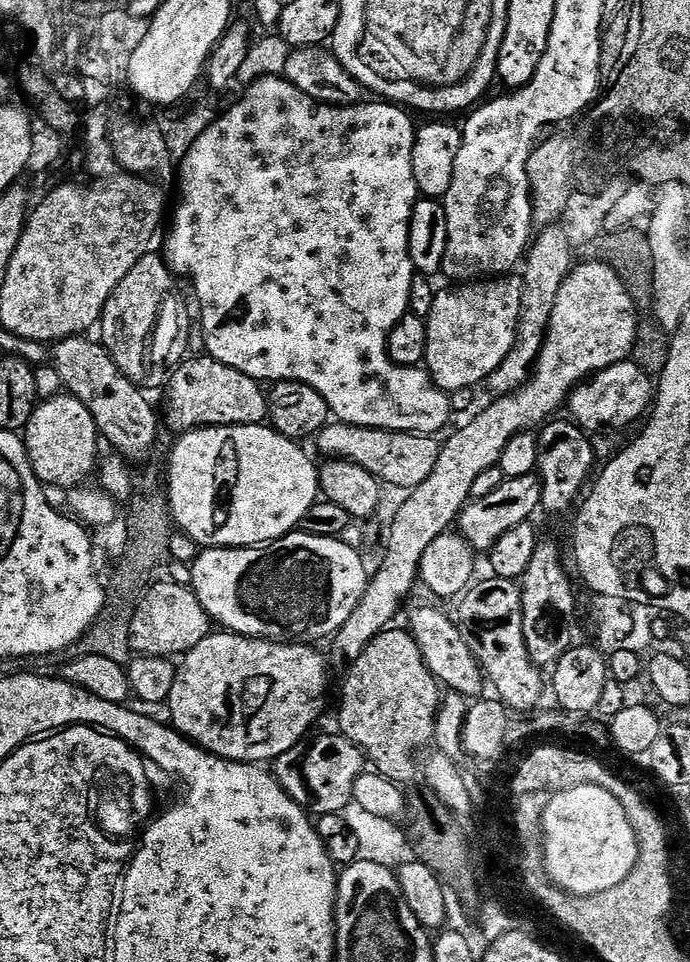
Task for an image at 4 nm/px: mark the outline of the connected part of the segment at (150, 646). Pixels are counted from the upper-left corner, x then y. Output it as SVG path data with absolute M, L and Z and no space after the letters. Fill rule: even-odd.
M149 583L130 613L128 626L129 640L133 653L142 656L183 657L198 642L212 635L214 621L206 614L202 602L192 593L191 587L184 584Z

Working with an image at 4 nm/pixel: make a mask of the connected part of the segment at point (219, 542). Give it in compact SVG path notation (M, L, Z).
M267 423L263 424L231 424L230 426L218 426L217 428L196 428L193 432L183 433L176 445L171 445L166 459L166 493L169 500L169 508L175 527L185 532L194 542L198 542L204 548L255 548L261 544L268 544L287 536L289 532L299 529L302 518L310 506L318 502L320 496L320 470L317 461L312 461L303 452L301 445L295 440L278 434L275 428Z

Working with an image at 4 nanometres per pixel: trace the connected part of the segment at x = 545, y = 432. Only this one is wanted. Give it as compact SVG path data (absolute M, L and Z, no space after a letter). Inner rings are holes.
M565 420L547 421L541 430L537 433L539 442L539 456L536 459L537 473L540 478L540 505L543 511L556 516L569 510L572 502L581 495L581 488L585 484L593 466L594 466L594 450L586 438L587 433L578 424Z

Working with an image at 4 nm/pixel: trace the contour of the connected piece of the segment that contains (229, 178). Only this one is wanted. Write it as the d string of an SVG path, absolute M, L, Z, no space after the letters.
M283 75L262 77L260 80L247 85L243 92L244 97L233 108L225 107L215 122L194 142L193 148L184 155L180 164L182 166L180 168L179 165L178 168L178 180L180 176L180 205L176 208L176 217L172 220L172 229L168 232L168 241L165 242L164 249L162 249L163 255L167 259L168 267L172 269L173 273L180 278L189 276L192 279L193 286L196 287L196 296L200 299L198 324L204 328L207 355L213 356L215 360L222 362L226 366L234 366L234 370L242 370L242 374L246 374L250 378L261 382L269 382L268 380L272 380L271 382L297 380L314 390L318 390L318 394L322 394L322 398L326 398L329 413L341 424L353 424L363 428L384 428L388 432L419 432L421 436L440 434L440 431L447 426L448 419L453 419L454 416L449 393L447 391L439 392L436 389L435 382L423 372L425 371L423 367L401 368L388 356L388 331L398 322L398 318L402 318L408 313L410 286L412 285L412 277L414 275L410 250L408 249L408 239L410 238L412 211L418 199L416 183L414 182L414 166L412 165L417 125L415 123L412 124L411 118L408 117L411 115L403 107L391 102L376 102L380 104L364 104L365 102L323 104L314 98L310 98L310 94L302 94L302 90L298 90L298 86L294 86L290 81L285 80Z

